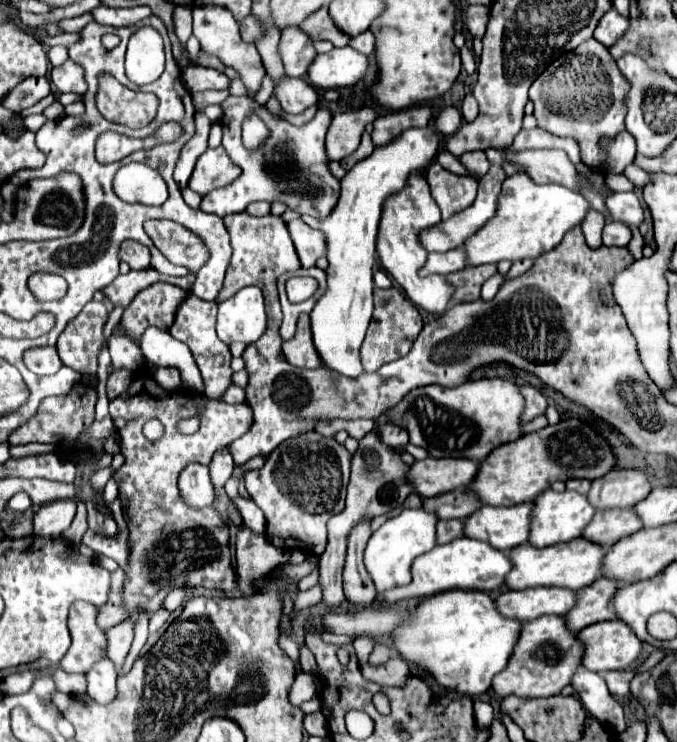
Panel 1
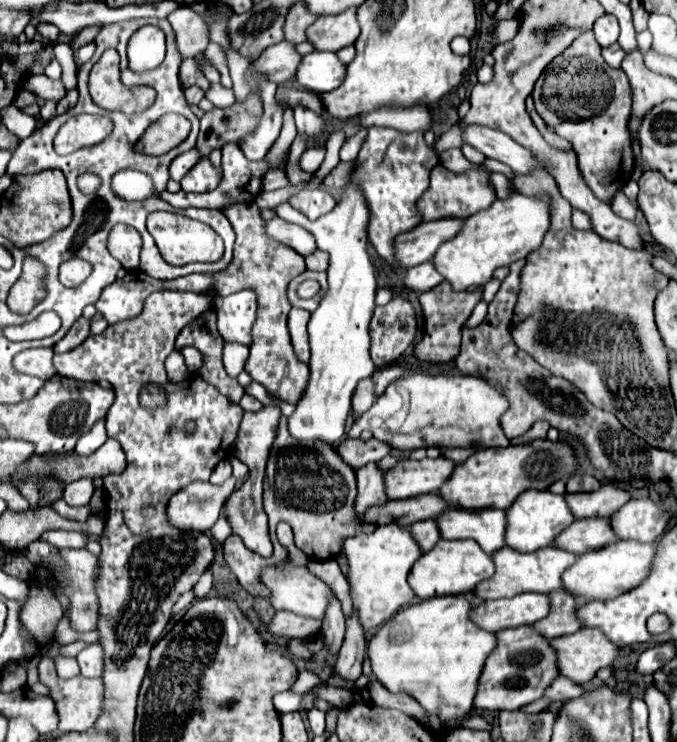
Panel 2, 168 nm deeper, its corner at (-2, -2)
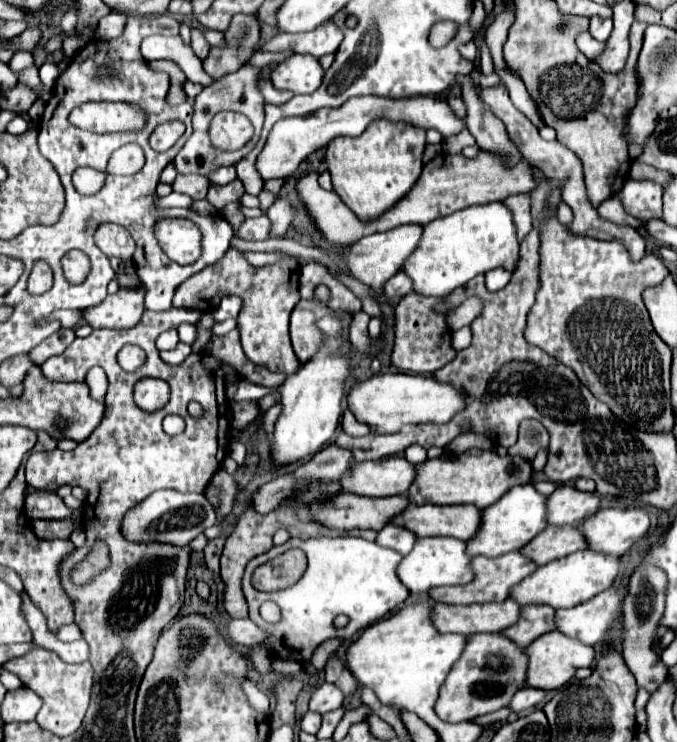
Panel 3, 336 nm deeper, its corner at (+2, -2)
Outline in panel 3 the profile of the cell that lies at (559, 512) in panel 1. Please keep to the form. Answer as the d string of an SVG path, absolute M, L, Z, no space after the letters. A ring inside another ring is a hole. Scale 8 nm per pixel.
M532 483L512 487L504 497L496 501L496 505L492 505L492 509L482 511L482 527L480 533L468 541L468 555L500 557L510 551L520 551L538 533L542 533L546 525L546 497L542 497Z

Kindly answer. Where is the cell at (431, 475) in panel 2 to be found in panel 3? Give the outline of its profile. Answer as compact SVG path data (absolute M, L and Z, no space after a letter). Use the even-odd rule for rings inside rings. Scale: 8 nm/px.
M388 457L380 463L352 463L348 477L342 479L342 487L364 497L392 497L404 495L414 479L416 465L404 457Z

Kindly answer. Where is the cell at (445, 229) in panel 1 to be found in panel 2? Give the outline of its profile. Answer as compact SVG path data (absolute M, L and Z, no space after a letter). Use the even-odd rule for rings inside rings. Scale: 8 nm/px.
M460 219L424 221L414 229L398 235L394 243L394 265L398 269L410 269L414 265L430 261L440 243L444 243L448 237L454 237L460 225Z

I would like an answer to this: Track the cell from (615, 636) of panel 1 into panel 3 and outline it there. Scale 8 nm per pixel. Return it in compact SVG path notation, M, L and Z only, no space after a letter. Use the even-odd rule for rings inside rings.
M552 631L552 633L544 633L542 637L538 637L532 645L526 647L528 653L528 685L530 687L540 687L546 691L554 691L560 689L564 685L568 685L570 681L576 679L576 669L580 667L592 667L594 659L596 659L596 651L590 645L584 645L582 641L570 639L566 635L562 635L560 631Z

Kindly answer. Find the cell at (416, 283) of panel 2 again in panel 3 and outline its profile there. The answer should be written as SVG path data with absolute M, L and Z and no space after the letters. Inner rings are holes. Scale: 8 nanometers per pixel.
M400 271L398 275L394 275L384 285L384 295L388 299L400 299L400 297L404 297L410 291L412 291L412 279L408 279L408 275L404 271Z

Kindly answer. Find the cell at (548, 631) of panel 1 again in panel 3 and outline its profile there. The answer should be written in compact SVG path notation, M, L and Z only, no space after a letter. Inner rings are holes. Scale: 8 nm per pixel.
M478 633L468 637L460 661L454 663L446 683L440 689L440 697L436 703L438 717L450 723L458 723L508 707L516 689L528 687L528 683L524 681L528 673L526 669L528 655L520 645L516 645L502 633Z

